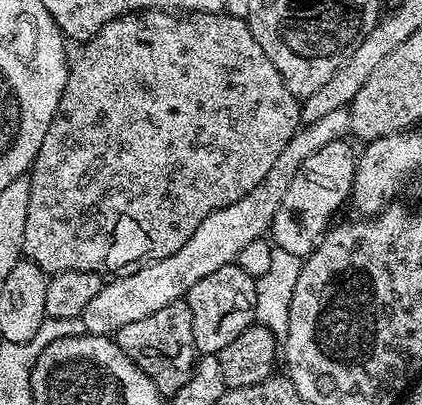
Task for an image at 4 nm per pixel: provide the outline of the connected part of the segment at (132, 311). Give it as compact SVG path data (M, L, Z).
M349 107L340 110L331 110L311 124L302 124L298 132L290 139L288 146L280 150L272 170L264 177L260 186L255 186L244 194L232 206L217 208L212 214L196 226L196 234L176 250L168 258L151 260L127 276L115 276L103 283L100 294L84 306L81 320L84 322L87 333L92 336L113 337L128 322L140 322L140 318L148 318L148 314L156 314L156 310L164 310L172 302L183 299L187 292L200 282L200 278L212 274L212 270L220 270L220 266L233 264L238 259L240 250L248 246L248 242L263 239L272 226L272 218L276 218L276 210L280 210L280 202L284 202L284 194L288 194L288 186L292 186L292 178L296 178L296 170L321 150L328 146L328 142L347 139L351 135Z

